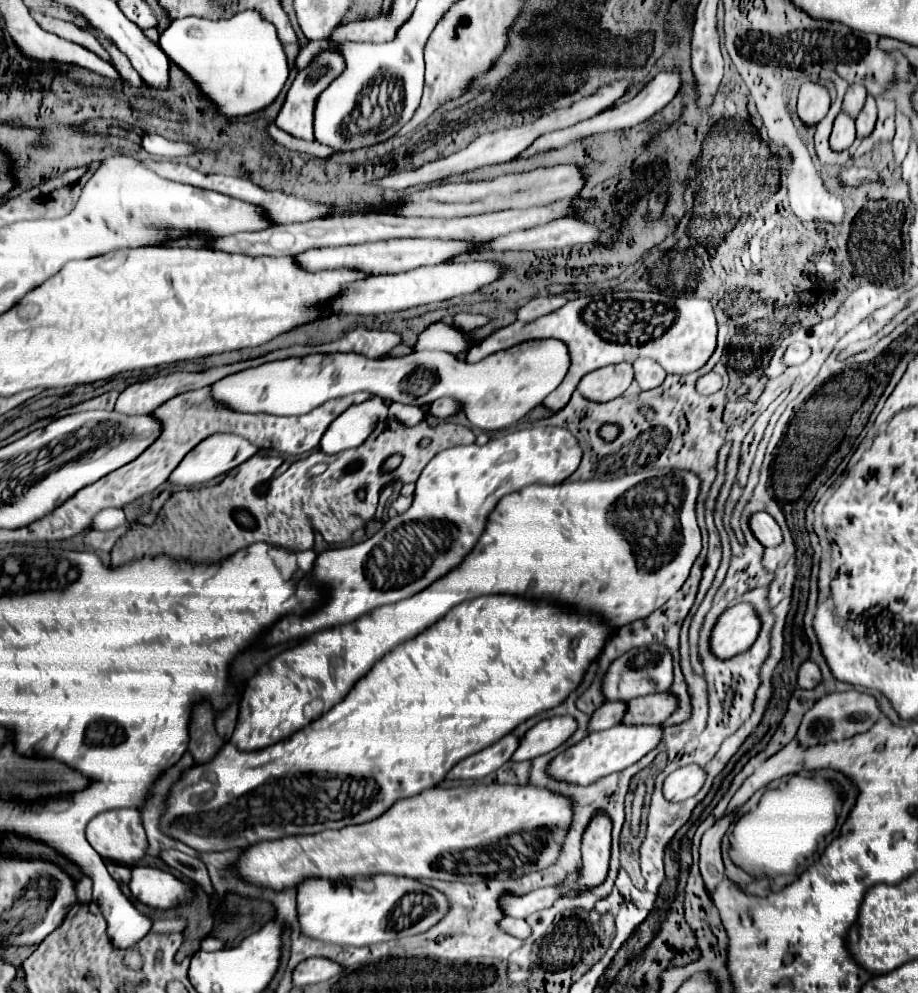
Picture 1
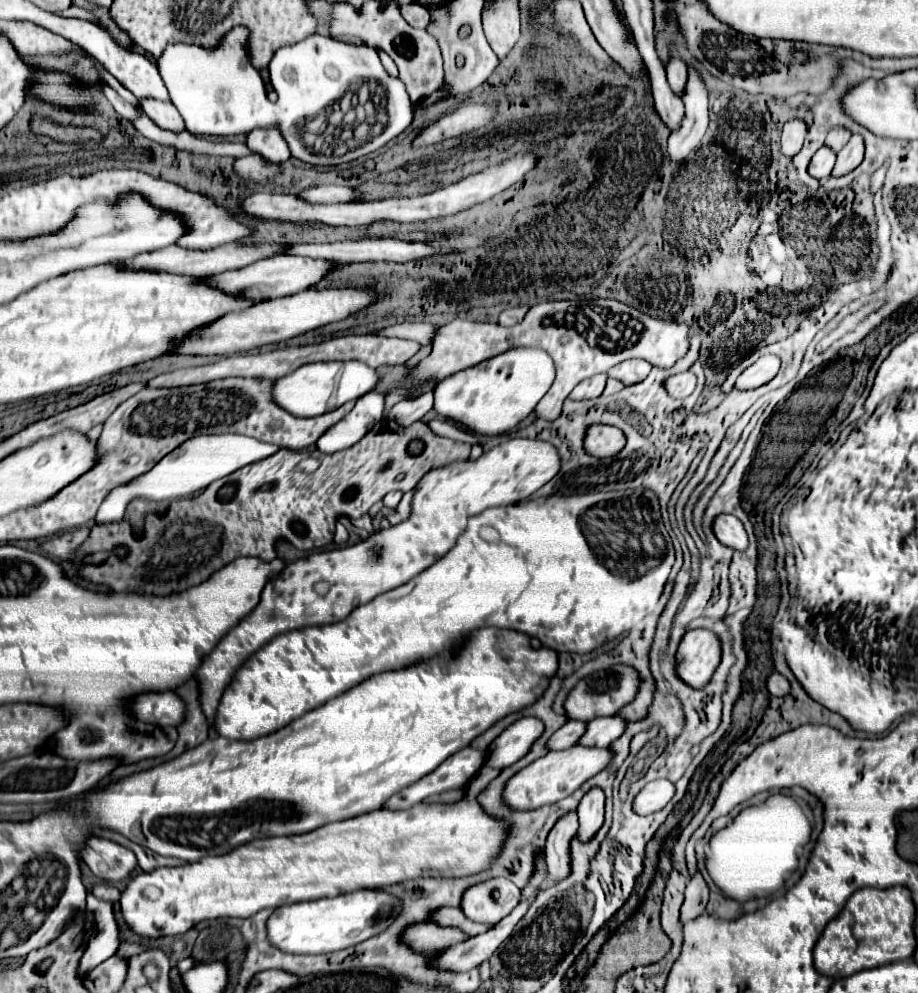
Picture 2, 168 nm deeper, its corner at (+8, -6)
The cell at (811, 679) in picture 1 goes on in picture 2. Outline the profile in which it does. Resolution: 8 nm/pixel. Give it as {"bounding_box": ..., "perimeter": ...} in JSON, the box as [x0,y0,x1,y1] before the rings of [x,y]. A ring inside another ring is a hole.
{"bounding_box":[767,673,791,697],"perimeter":[[[773,673],[773,675],[767,679],[767,687],[769,687],[769,693],[775,695],[775,697],[785,697],[785,695],[791,693],[789,679],[783,677],[781,673]]]}

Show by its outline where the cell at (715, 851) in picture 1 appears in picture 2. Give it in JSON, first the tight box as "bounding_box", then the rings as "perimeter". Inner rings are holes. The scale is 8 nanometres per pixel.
{"bounding_box":[681,871,709,923],"perimeter":[[[697,871],[691,877],[687,891],[685,891],[685,901],[683,901],[683,907],[681,907],[681,921],[685,923],[689,919],[699,917],[705,911],[707,903],[709,903],[709,885],[703,879],[703,875]]]}

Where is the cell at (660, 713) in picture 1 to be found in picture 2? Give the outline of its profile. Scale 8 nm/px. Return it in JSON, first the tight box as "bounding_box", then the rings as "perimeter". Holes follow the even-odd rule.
{"bounding_box":[579,715,627,747],"perimeter":[[[607,715],[597,717],[589,721],[589,727],[585,735],[579,739],[581,745],[597,745],[597,747],[609,747],[613,741],[617,741],[623,735],[623,729],[627,727],[627,719],[623,715]]]}

